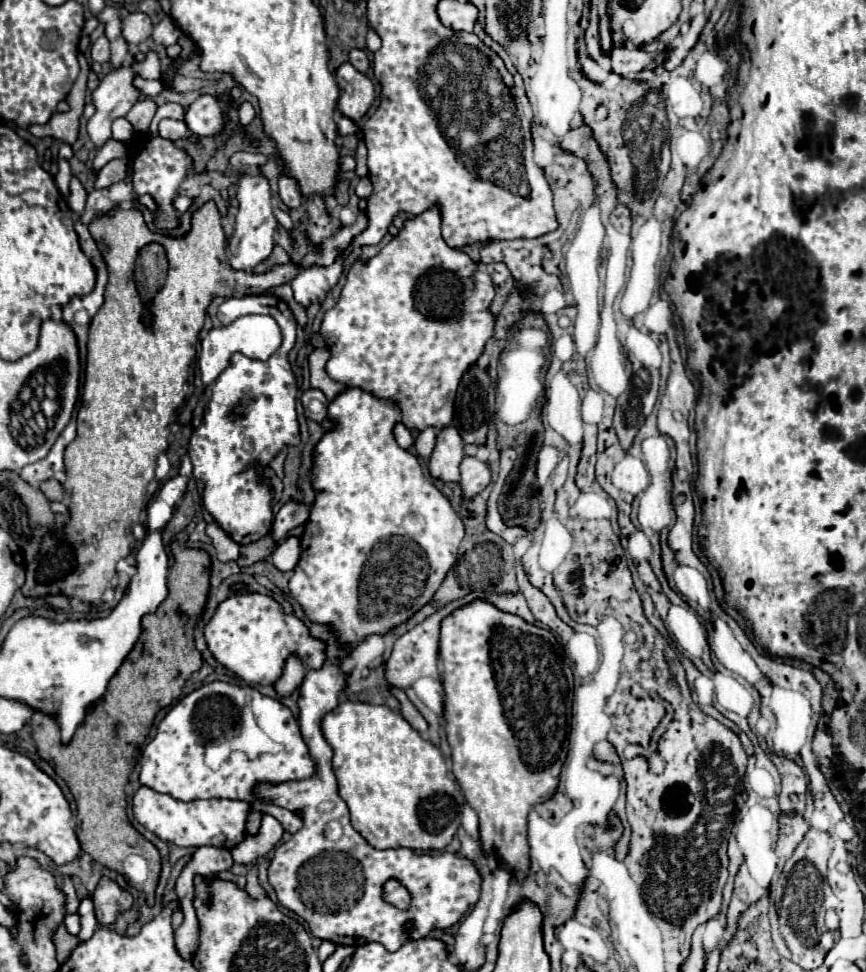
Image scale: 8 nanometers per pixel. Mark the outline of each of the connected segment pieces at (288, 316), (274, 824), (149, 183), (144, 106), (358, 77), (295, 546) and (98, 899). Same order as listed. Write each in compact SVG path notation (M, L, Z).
M272 295L230 297L220 305L218 319L222 325L229 325L248 313L274 317L282 329L282 345L268 361L232 355L230 365L212 383L208 411L202 425L192 433L188 449L194 463L194 477L204 483L204 507L238 545L254 543L270 533L274 519L274 487L262 473L282 447L300 443L300 425L296 417L298 387L288 361L288 351L296 343L296 319L288 305L282 305L282 301Z
M262 815L262 825L256 835L246 835L238 847L234 847L232 857L236 863L252 863L252 859L258 859L260 855L268 853L280 839L282 839L282 825L272 815Z
M154 137L146 143L146 147L138 153L138 157L132 163L132 181L134 181L134 191L138 195L150 193L156 203L158 203L158 215L156 215L156 225L160 229L172 229L178 225L178 217L176 211L172 207L172 199L176 195L176 191L180 189L180 185L188 179L188 171L190 171L190 157L176 149L172 141L162 139L162 137Z
M146 97L146 99L140 99L140 101L130 109L130 113L126 115L126 119L132 123L132 127L134 127L136 131L148 131L148 125L150 125L154 113L156 113L156 103Z
M342 63L336 71L338 87L340 87L340 99L338 109L350 117L352 121L358 121L366 115L374 101L374 85L372 81L356 71L350 63Z
M288 537L284 539L276 551L272 553L272 563L280 569L280 571L292 571L296 567L300 559L300 539L298 537Z
M110 877L100 879L96 891L92 893L92 899L94 899L94 913L100 925L114 923L120 913L132 907L132 895Z

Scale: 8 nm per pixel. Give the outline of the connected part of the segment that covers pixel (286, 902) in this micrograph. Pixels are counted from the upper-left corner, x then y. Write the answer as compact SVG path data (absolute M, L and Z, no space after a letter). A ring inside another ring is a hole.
M324 665L320 671L308 671L306 681L300 687L300 731L302 737L310 749L310 757L316 765L316 773L310 779L302 779L302 781L286 781L286 783L256 783L254 785L254 799L262 801L262 803L274 803L274 805L282 805L286 809L298 809L302 811L304 817L304 825L298 833L292 835L290 841L282 843L276 853L274 859L268 867L268 881L270 885L276 889L278 895L278 903L290 911L294 911L296 915L300 915L308 927L312 929L312 935L324 941L332 941L336 945L364 945L364 943L380 943L384 945L388 951L398 951L404 941L410 939L424 939L430 931L434 929L448 929L452 925L456 925L462 915L468 911L470 905L478 903L480 899L480 885L482 885L482 875L476 867L476 863L460 853L438 853L438 855L426 855L426 853L414 853L412 849L374 849L352 825L350 825L350 817L348 817L348 807L342 801L342 797L338 795L338 785L336 785L336 775L332 771L332 747L326 743L322 731L320 731L320 723L322 717L332 711L338 705L338 695L342 693L346 685L346 673L342 671L340 665ZM330 821L338 821L342 825L342 837L338 841L330 841L326 837L326 825ZM390 877L396 877L412 895L412 903L406 911L400 911L388 903L382 901L382 883ZM326 903L354 903L348 909L340 909L340 911L326 911ZM412 923L412 929L406 929L406 925Z

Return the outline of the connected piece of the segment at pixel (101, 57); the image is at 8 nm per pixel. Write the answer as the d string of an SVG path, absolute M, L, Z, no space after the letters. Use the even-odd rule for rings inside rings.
M102 35L90 45L90 57L98 63L104 63L110 59L110 41Z

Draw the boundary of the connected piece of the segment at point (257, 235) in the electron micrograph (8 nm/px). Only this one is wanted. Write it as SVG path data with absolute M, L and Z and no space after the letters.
M248 171L240 177L238 183L238 201L240 209L236 215L236 229L228 241L228 261L234 269L240 271L252 271L258 263L266 261L274 249L274 233L278 229L278 221L272 213L272 201L270 201L270 187L268 181L258 171Z

